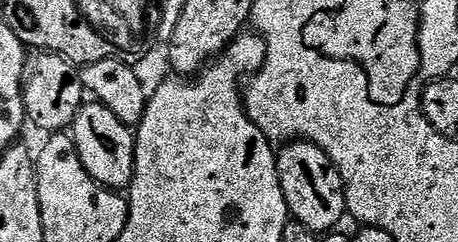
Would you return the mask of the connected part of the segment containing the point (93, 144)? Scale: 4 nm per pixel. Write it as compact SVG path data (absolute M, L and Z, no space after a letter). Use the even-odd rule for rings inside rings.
M91 100L77 112L69 130L85 172L89 172L93 180L100 182L108 190L126 191L135 179L135 135L132 127L121 124L121 120L117 120L117 116L109 112L109 108Z

